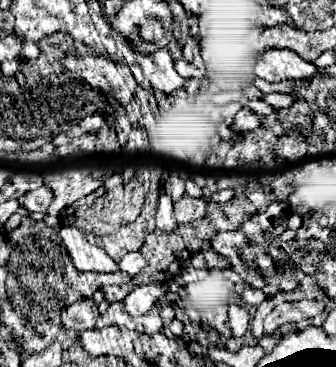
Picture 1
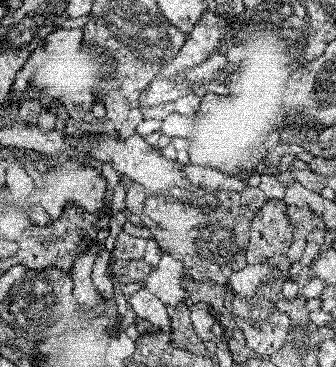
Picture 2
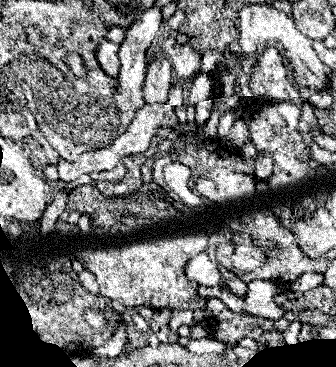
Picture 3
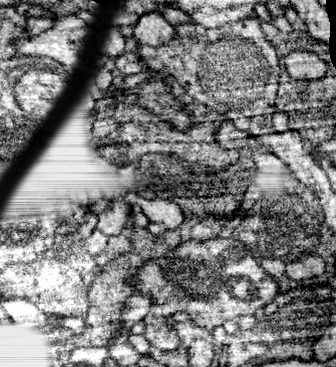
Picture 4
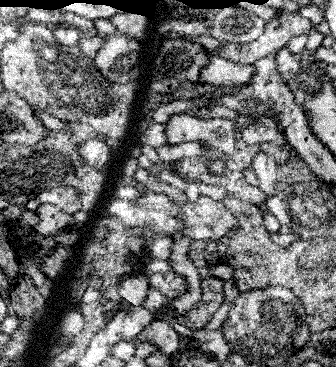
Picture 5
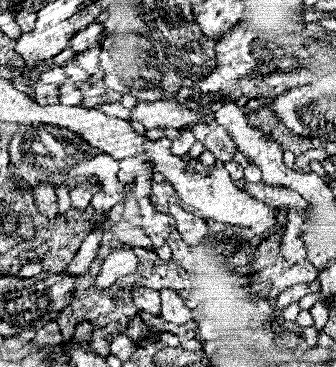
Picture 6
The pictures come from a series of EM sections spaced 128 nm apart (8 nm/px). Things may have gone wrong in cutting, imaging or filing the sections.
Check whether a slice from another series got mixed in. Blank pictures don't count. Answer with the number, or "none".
none

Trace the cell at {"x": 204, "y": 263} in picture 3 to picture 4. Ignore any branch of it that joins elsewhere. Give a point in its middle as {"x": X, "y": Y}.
{"x": 136, "y": 308}

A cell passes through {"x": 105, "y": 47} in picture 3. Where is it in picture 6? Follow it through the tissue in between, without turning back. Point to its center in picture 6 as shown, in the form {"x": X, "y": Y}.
{"x": 85, "y": 38}

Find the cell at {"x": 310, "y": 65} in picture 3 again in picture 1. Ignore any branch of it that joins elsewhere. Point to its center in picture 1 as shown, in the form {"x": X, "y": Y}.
{"x": 147, "y": 22}

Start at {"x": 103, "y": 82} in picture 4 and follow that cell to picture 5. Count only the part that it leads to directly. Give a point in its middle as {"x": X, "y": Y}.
{"x": 156, "y": 135}

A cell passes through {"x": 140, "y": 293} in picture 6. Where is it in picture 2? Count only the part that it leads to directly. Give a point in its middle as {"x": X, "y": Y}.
{"x": 146, "y": 306}

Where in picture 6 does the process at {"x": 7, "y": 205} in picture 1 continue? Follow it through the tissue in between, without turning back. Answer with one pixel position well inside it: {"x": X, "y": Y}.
{"x": 334, "y": 280}

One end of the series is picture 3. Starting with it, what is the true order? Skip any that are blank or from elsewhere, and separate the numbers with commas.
3, 4, 1, 5, 2, 6

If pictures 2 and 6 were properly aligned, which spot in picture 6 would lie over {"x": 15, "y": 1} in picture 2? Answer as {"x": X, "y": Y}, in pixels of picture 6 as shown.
{"x": 57, "y": 0}

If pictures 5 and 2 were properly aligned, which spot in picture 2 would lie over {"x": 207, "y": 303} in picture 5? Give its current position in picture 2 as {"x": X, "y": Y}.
{"x": 111, "y": 269}

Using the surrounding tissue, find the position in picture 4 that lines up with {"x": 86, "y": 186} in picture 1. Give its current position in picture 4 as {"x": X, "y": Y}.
{"x": 13, "y": 249}

